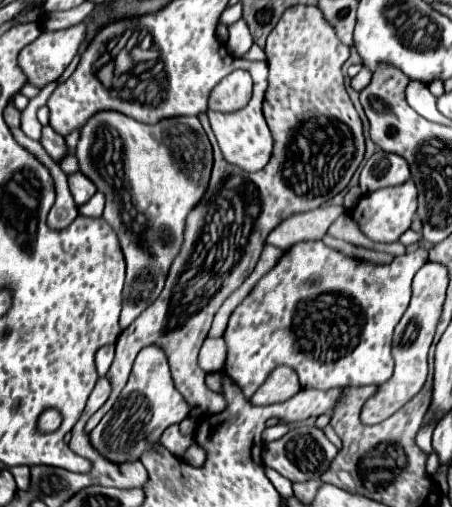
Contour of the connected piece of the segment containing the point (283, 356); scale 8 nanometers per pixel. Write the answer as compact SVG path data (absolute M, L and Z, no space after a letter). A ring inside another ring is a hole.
M302 241L302 243L296 243L294 247L290 247L282 257L280 261L256 283L256 287L250 291L250 295L234 309L232 317L230 317L230 323L228 323L228 329L224 333L224 341L228 345L228 359L226 359L226 367L224 367L224 373L240 387L240 391L244 393L246 399L250 399L256 389L266 381L266 377L278 367L278 365L288 365L292 367L298 377L300 377L300 385L308 387L308 389L322 389L322 391L328 391L328 389L334 389L334 387L348 387L348 385L382 385L386 383L392 373L394 373L394 359L392 359L392 335L394 335L394 327L398 325L398 319L402 319L408 303L410 303L410 283L412 283L412 277L414 273L428 261L428 251L426 249L416 249L416 251L410 251L410 253L404 253L400 257L394 257L392 263L388 265L374 265L374 263L368 263L368 261L358 261L354 257L348 257L336 249L326 249L326 245L322 241L314 241L314 243L308 243L308 241Z

